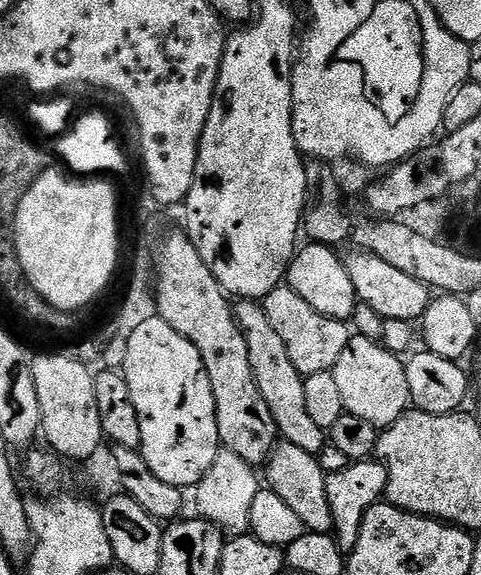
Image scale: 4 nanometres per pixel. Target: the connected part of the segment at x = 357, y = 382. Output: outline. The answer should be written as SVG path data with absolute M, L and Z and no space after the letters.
M353 336L341 352L334 371L337 389L341 391L341 404L346 413L361 416L377 428L392 426L409 409L409 380L404 359L389 352L379 342Z

